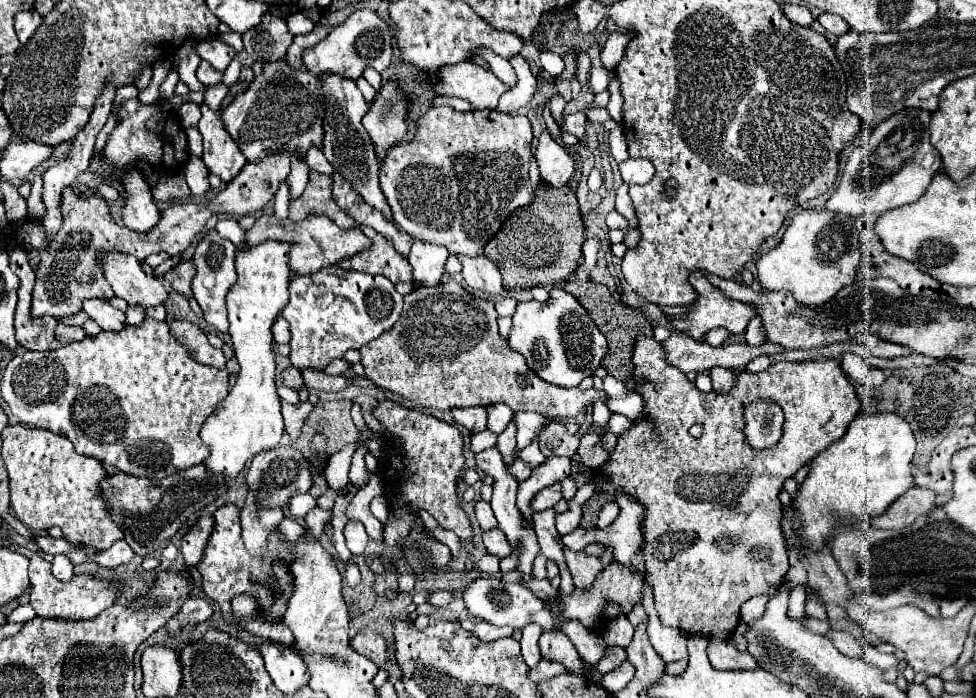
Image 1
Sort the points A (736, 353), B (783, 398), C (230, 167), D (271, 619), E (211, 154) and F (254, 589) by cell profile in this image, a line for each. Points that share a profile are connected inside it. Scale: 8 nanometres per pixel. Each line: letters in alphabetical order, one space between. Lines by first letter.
A
B
C E
D F

